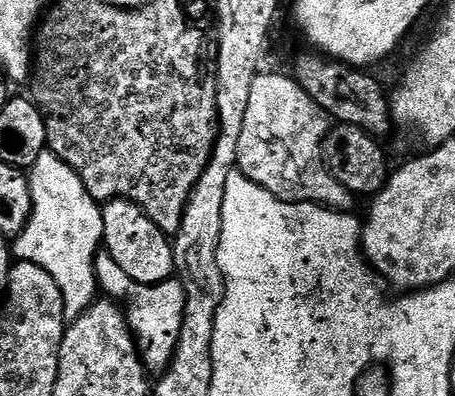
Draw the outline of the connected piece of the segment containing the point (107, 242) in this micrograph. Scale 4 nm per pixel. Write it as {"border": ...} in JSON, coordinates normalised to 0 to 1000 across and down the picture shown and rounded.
{"border":[[[233,508],[222,518],[226,629],[299,720],[347,720],[374,707],[380,684],[380,621],[374,601],[341,573],[301,518],[284,508]]]}

